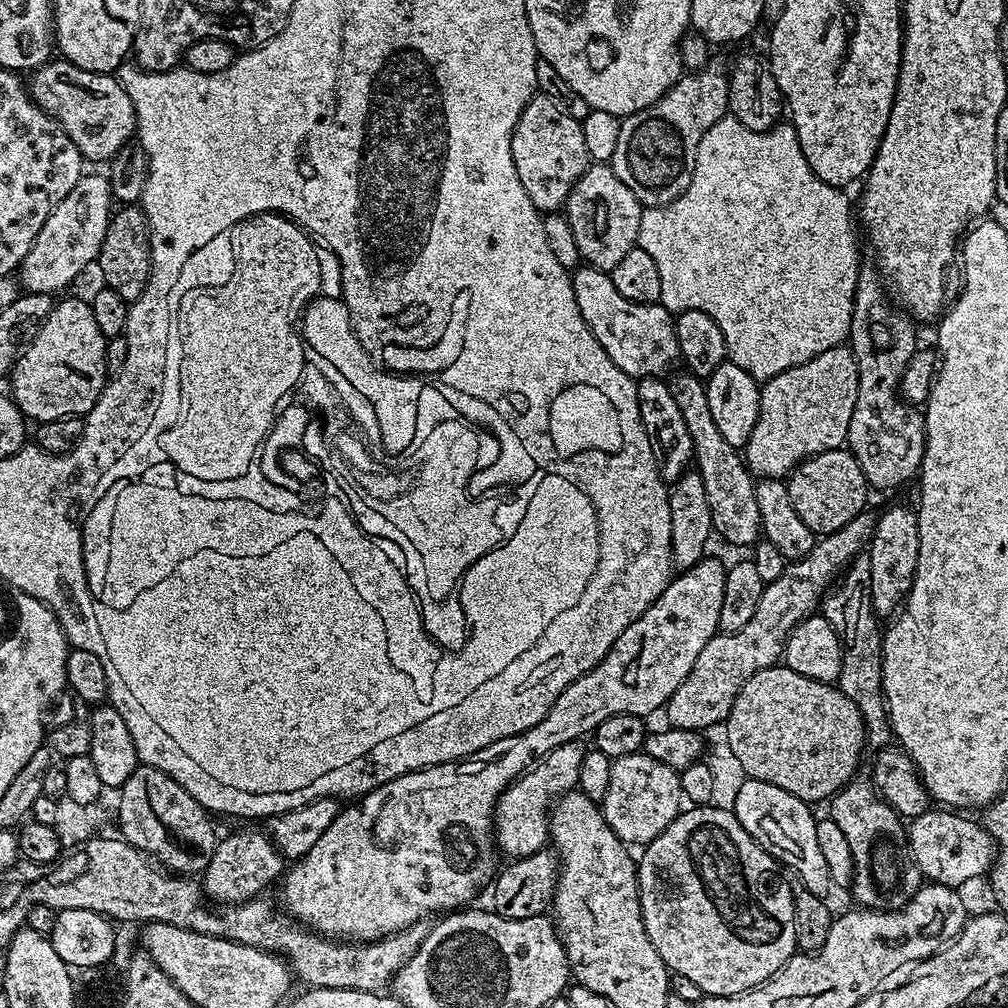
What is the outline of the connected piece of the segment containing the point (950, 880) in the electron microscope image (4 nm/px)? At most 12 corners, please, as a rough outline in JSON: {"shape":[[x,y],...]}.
{"shape":[[952,810],[911,817],[919,875],[961,886],[987,877],[996,844]]}

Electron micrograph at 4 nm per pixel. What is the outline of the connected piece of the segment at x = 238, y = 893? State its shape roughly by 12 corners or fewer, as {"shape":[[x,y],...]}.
{"shape":[[267,831],[219,841],[202,873],[217,905],[255,900],[286,861]]}

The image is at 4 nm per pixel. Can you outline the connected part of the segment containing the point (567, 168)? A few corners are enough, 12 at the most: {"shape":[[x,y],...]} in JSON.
{"shape":[[533,96],[512,131],[514,170],[560,212],[590,157],[580,121]]}

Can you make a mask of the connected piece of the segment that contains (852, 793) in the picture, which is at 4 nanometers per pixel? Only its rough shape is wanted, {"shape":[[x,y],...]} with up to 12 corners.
{"shape":[[860,770],[830,797],[827,815],[850,842],[850,893],[881,903],[872,839],[892,805]]}

